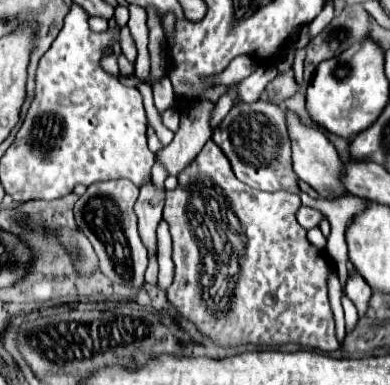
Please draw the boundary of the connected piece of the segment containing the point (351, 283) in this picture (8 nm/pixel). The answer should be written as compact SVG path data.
M349 263L347 267L347 283L345 283L345 295L355 303L357 311L359 311L359 317L365 315L365 309L367 309L367 303L369 303L369 297L371 297L371 287L369 283L361 277L361 273Z

